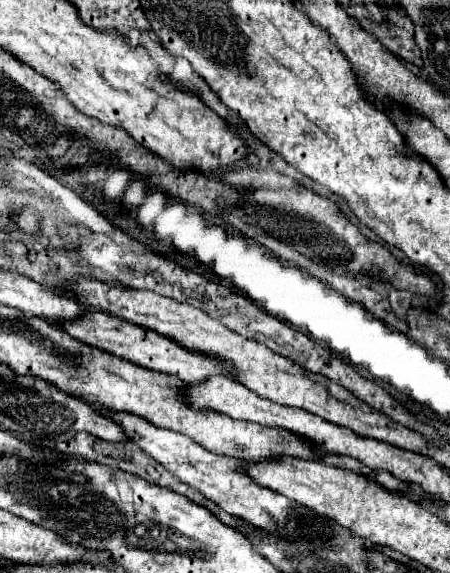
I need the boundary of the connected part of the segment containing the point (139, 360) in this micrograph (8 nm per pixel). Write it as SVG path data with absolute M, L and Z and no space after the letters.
M88 310L86 314L80 314L78 318L74 318L70 322L60 322L60 326L68 334L72 334L72 338L80 338L88 346L94 346L94 348L100 348L104 352L116 354L120 358L126 358L128 362L132 362L136 366L156 370L162 374L178 376L186 384L188 382L190 384L202 382L212 374L230 374L230 370L224 362L214 362L214 358L206 358L204 354L200 354L200 356L190 354L188 350L182 350L180 346L176 346L168 338L162 338L160 334L154 334L152 330L142 330L142 326L134 326L134 324L120 320L120 318L114 318L110 314Z

